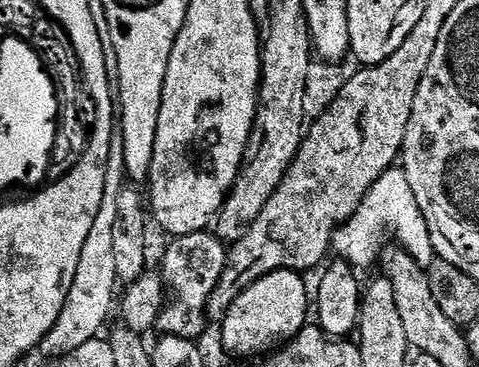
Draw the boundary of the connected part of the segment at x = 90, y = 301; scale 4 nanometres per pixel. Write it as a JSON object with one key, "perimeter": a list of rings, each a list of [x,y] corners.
{"perimeter":[[[114,137],[108,143],[110,157],[104,165],[104,201],[100,203],[100,211],[89,224],[89,235],[85,239],[84,249],[81,250],[81,259],[77,265],[76,277],[73,279],[72,289],[69,291],[68,301],[58,323],[55,327],[57,332],[73,331],[64,336],[55,334],[53,339],[62,349],[78,347],[92,339],[97,338],[101,331],[108,313],[112,307],[114,291],[118,286],[119,278],[116,271],[116,255],[114,253],[114,228],[118,218],[118,197],[127,182],[126,162],[124,161],[124,141],[121,137]]]}

